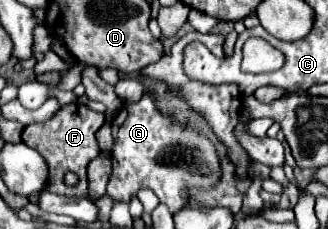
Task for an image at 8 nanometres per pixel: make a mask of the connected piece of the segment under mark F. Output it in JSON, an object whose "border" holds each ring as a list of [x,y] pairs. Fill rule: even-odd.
{"border":[[[71,103],[67,107],[61,107],[53,119],[49,119],[47,123],[35,123],[35,125],[27,125],[25,131],[21,134],[21,139],[27,143],[31,149],[39,151],[39,155],[45,159],[47,167],[49,167],[49,177],[47,177],[47,189],[51,193],[59,193],[59,195],[71,195],[71,197],[87,197],[87,185],[85,185],[85,169],[89,165],[91,159],[95,159],[101,149],[99,143],[95,139],[95,131],[103,125],[105,117],[103,113],[91,111],[87,105],[83,103]],[[71,171],[79,177],[79,183],[75,187],[67,187],[63,177],[65,173]]]}

